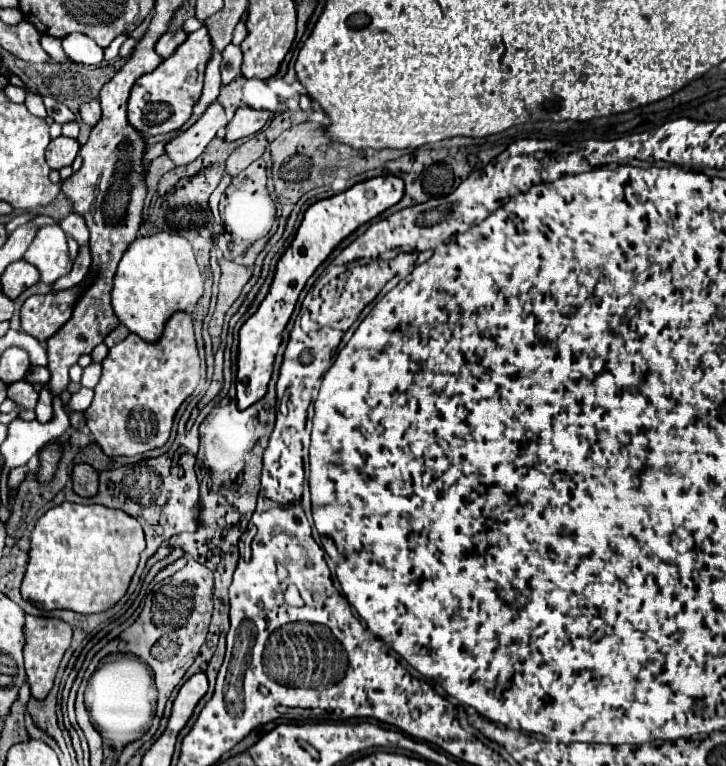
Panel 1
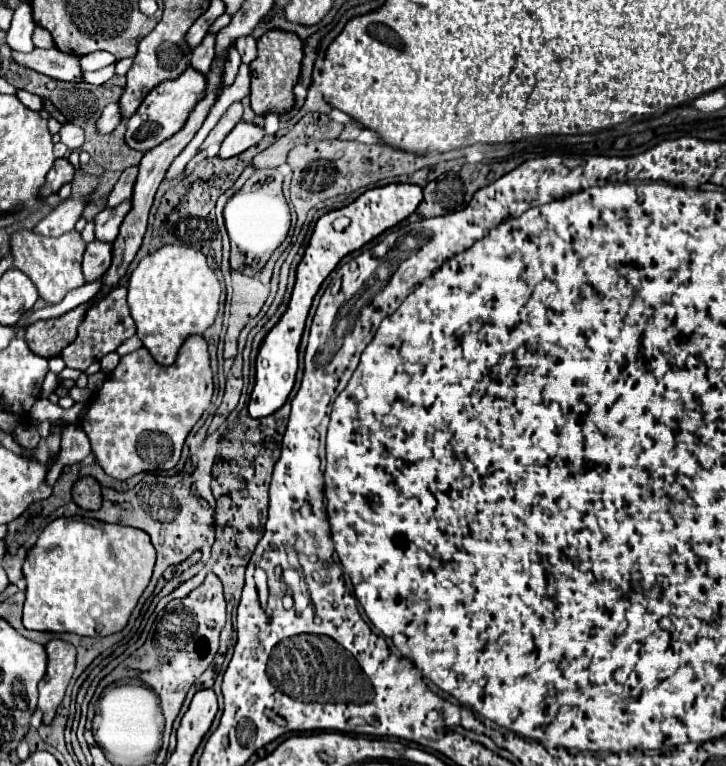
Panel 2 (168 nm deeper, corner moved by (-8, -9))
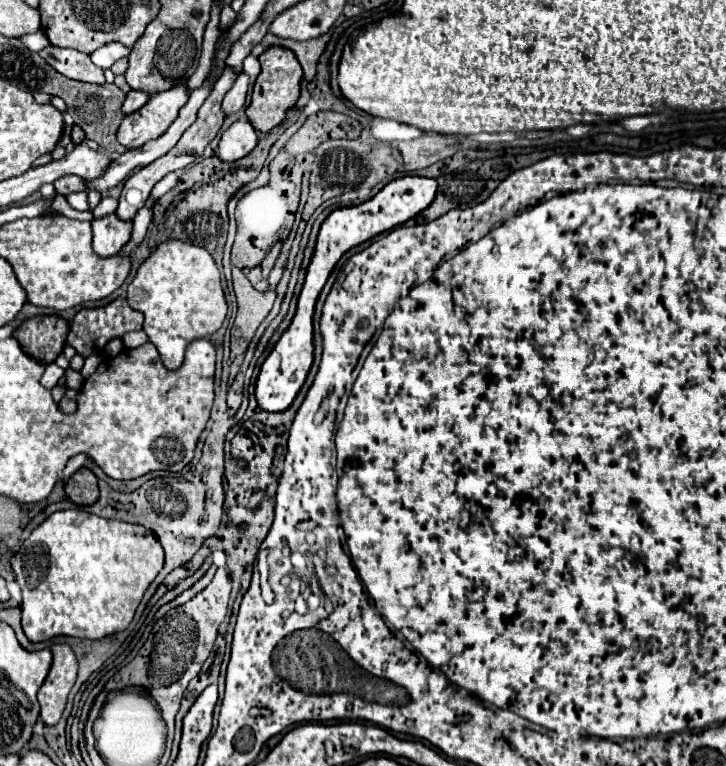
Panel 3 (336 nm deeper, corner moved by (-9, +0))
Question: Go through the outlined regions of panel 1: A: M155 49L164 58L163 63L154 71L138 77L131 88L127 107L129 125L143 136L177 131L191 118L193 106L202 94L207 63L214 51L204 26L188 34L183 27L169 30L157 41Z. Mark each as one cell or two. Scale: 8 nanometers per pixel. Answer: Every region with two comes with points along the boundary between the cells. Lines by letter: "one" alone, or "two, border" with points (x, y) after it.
A: two, border (188, 34), (176, 49), (164, 58)

